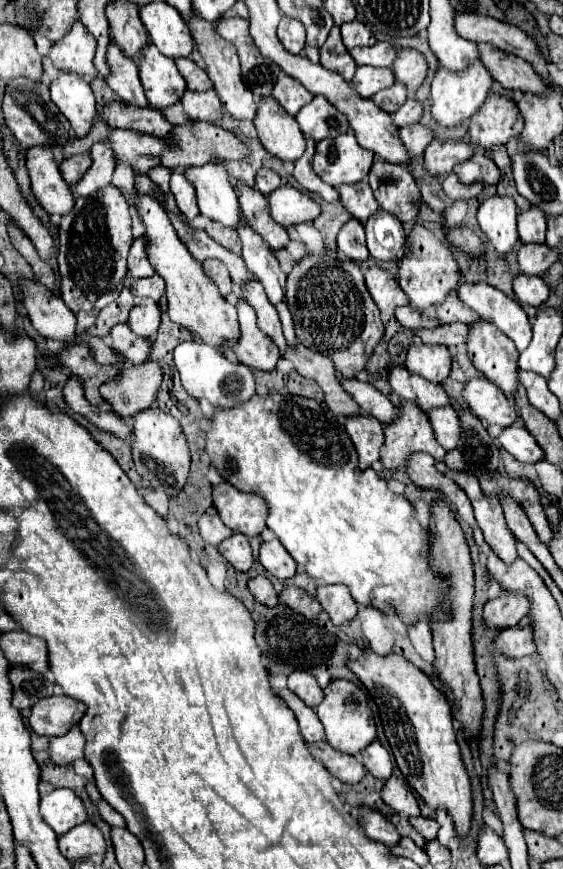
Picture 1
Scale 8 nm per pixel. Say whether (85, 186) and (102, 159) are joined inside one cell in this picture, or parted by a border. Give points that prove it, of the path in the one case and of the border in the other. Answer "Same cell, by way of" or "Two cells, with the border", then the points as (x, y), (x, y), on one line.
Same cell, by way of (99, 175)

